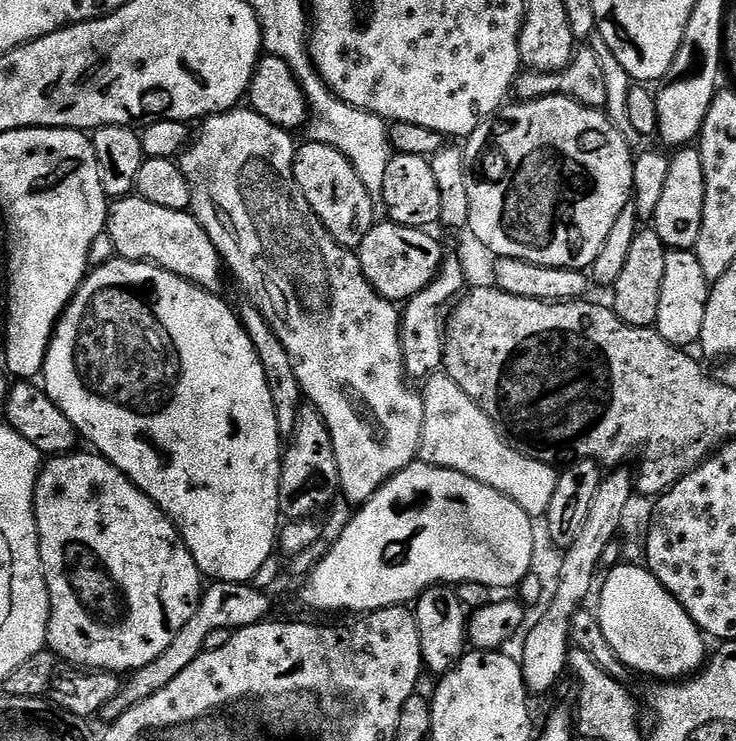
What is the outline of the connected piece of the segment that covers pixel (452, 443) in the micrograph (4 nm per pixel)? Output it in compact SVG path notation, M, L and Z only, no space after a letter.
M435 372L423 381L422 395L424 425L419 459L423 463L432 464L435 468L458 470L458 474L466 474L474 478L474 482L482 482L506 494L506 498L518 502L518 506L522 506L528 516L547 517L550 498L554 498L554 486L558 486L558 472L553 465L524 456L512 447L495 422L447 372Z

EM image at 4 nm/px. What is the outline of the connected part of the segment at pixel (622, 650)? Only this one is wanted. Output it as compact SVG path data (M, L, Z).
M627 562L607 569L606 575L608 577L604 580L604 589L600 592L598 619L602 634L606 634L606 642L610 642L620 661L627 668L631 668L633 673L645 672L648 676L657 676L655 679L660 682L679 682L699 673L706 663L705 633L692 621L688 611L665 590L662 582L658 582L658 578L654 578L654 574L647 567L635 568Z

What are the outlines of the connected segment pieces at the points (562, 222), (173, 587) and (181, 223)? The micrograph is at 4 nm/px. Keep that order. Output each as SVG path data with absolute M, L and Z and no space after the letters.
M551 96L541 100L525 100L512 102L500 109L496 115L478 125L463 145L466 162L466 190L470 194L470 218L468 228L479 241L492 251L494 257L518 258L538 266L551 268L591 269L594 258L598 258L598 250L602 250L602 242L606 242L614 222L632 198L634 182L633 154L626 146L626 138L618 134L618 130L608 121L607 115L599 108L587 108L565 96Z
M77 450L67 456L51 457L41 467L40 476L36 479L36 529L40 535L40 557L44 563L44 577L52 607L48 619L47 647L61 661L68 660L64 662L84 670L131 674L142 666L150 666L150 662L154 662L158 654L162 654L162 650L174 642L178 630L182 630L182 626L194 618L194 610L200 604L202 595L202 573L190 550L184 545L180 531L173 526L172 519L126 473L114 467L106 457L92 450L87 451Z
M135 194L122 196L111 201L106 234L114 242L116 256L121 260L143 260L146 264L156 264L208 292L219 293L224 276L226 280L224 262L214 242L210 242L210 234L202 230L191 211L166 210Z

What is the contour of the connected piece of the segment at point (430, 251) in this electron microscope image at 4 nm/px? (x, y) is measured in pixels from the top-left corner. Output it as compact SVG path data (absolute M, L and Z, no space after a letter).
M392 221L374 224L360 243L356 253L363 273L380 296L395 304L402 304L418 295L440 271L446 254L438 239L427 229L398 226Z

